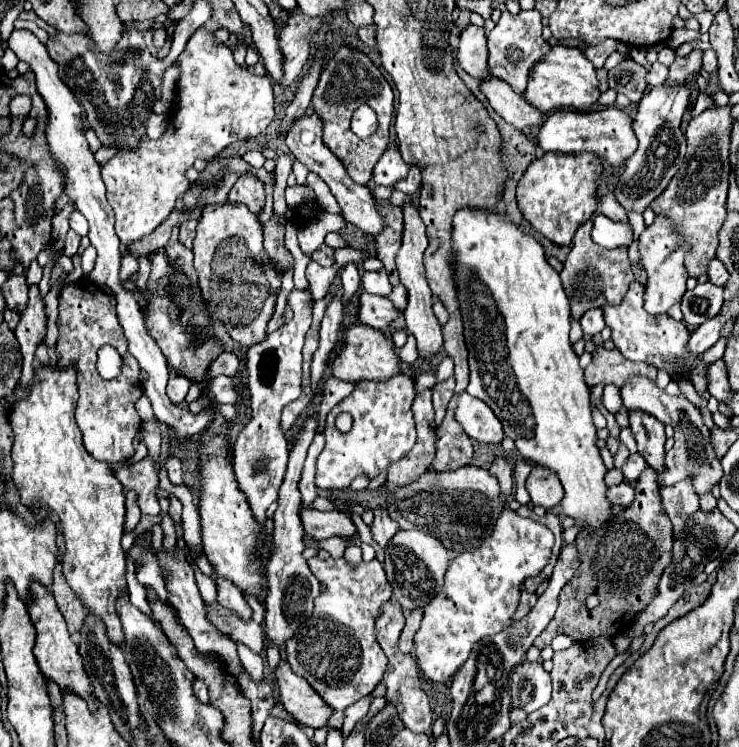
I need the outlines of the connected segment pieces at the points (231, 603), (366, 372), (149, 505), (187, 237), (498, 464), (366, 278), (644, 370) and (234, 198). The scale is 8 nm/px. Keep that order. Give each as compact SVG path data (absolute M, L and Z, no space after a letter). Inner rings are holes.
M214 570L212 574L214 574L216 586L218 586L218 596L216 596L218 604L222 604L224 608L236 612L236 614L242 616L244 620L250 620L250 618L252 618L252 610L250 610L250 606L246 604L242 592L240 592L232 582L226 582L226 580L222 580L222 576L216 576L216 570Z
M352 324L344 332L344 344L340 346L338 356L332 362L332 376L346 382L360 380L388 380L400 374L400 358L394 352L394 344L388 342L380 330L374 330L364 324Z
M148 458L140 460L132 466L120 468L116 472L116 478L122 482L122 486L126 490L134 490L138 494L138 506L140 506L142 514L150 514L150 516L160 514L158 498L154 496L154 490L158 486L158 476Z
M188 220L188 222L184 222L184 224L180 226L180 242L182 242L186 248L192 248L196 224L198 224L198 220Z
M498 458L498 460L494 460L490 470L498 478L498 482L500 482L500 496L504 496L504 500L508 500L510 494L512 494L512 486L514 486L512 466L504 458Z
M384 270L378 272L364 272L362 274L362 288L370 294L378 294L378 296L388 296L392 286L388 282L388 276Z
M596 346L596 350L592 352L592 362L584 370L588 386L596 386L602 382L620 388L630 376L646 376L650 380L656 380L656 368L644 362L626 360L616 348L606 350L602 346Z
M244 174L232 186L228 194L228 202L246 204L250 212L258 214L264 208L264 184L254 174Z

